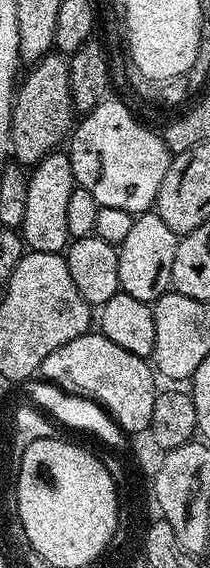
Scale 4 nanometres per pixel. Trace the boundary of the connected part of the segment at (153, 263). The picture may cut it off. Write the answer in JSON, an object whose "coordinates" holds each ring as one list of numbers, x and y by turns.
{"coordinates":[[155,211,138,214,130,234,118,246,120,290,141,302,152,303,161,297,172,284,178,240]]}

